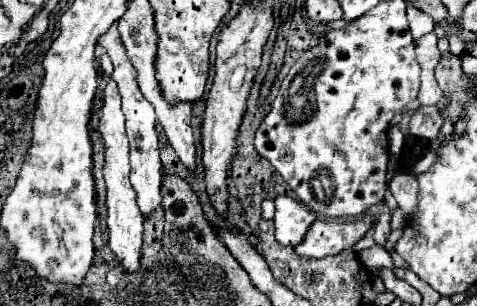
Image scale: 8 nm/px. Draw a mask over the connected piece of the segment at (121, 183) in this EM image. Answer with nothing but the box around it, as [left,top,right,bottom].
[99,80,143,272]

